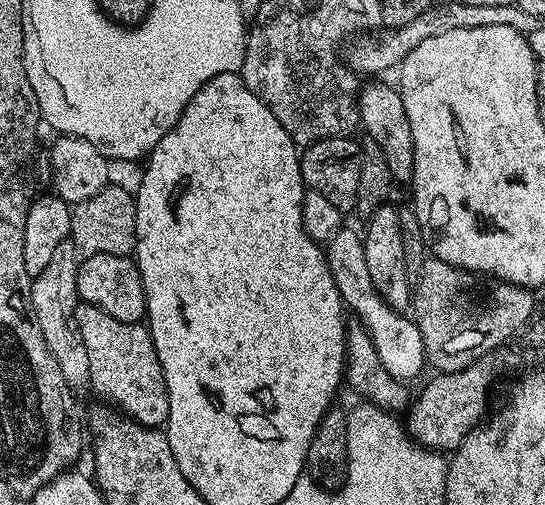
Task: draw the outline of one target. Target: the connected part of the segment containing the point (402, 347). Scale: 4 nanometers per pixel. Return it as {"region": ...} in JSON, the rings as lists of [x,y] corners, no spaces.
{"region":[[[344,226],[331,238],[325,253],[346,309],[350,313],[353,311],[358,317],[358,323],[367,330],[374,347],[377,348],[378,358],[385,364],[386,370],[400,380],[415,377],[427,362],[420,328],[412,317],[388,305],[373,287],[369,268],[366,267],[362,235],[357,230],[355,232],[349,226]]]}

